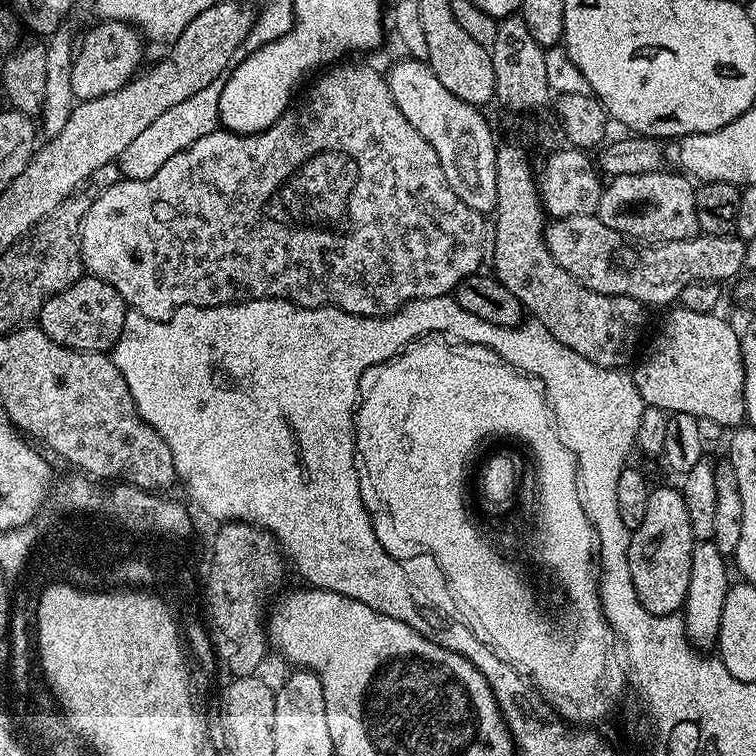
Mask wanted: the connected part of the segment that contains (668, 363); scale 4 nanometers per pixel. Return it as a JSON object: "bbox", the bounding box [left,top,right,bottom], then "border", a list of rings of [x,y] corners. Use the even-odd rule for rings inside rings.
{"bbox":[631,306,745,430],"border":[[[676,306],[664,320],[660,333],[652,340],[648,357],[635,365],[636,372],[631,378],[636,383],[638,394],[645,405],[660,408],[665,414],[680,413],[692,415],[701,421],[721,424],[727,430],[735,429],[745,423],[744,414],[744,355],[740,352],[741,333],[736,332],[720,317],[720,314],[707,312],[694,314],[694,310]]]}

